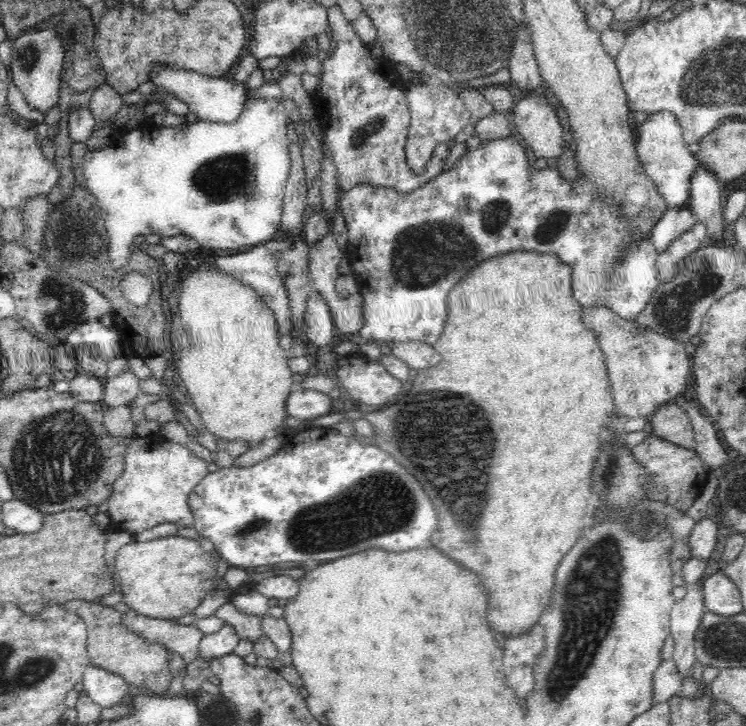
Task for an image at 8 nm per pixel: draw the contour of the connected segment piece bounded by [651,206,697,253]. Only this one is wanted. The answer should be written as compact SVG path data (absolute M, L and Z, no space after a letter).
M669 207L660 221L652 228L651 244L659 253L664 252L676 238L685 234L696 222L696 218L689 208Z

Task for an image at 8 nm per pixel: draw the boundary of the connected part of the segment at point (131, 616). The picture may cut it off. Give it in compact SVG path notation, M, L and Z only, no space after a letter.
M135 610L122 614L122 623L128 630L152 644L162 644L168 651L177 652L186 664L198 658L200 642L204 633L196 623L172 624L170 619L142 616Z

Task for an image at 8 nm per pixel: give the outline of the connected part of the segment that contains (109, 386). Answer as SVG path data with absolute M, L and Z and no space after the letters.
M130 367L128 371L106 378L104 396L100 402L108 408L116 408L132 401L141 392L140 379L134 375Z

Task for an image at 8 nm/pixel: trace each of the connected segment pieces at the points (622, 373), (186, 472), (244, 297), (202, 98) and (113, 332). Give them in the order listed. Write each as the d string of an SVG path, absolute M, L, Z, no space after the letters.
M603 306L583 307L582 321L598 334L613 401L620 412L632 418L650 417L661 404L673 402L684 392L692 367L692 359L686 353L685 344L654 332L636 320L624 320Z
M136 438L134 442L129 440L123 470L113 484L112 494L107 498L107 513L112 519L113 529L131 532L135 536L164 522L173 522L178 527L192 526L195 516L188 497L208 474L208 464L176 442L152 438Z
M196 272L195 275L188 276L184 280L184 284L180 286L178 298L179 313L176 320L176 328L178 328L178 345L182 347L176 369L178 370L176 372L178 383L186 386L190 394L189 398L192 398L190 402L199 413L207 430L206 432L218 439L223 439L225 442L246 440L250 444L249 448L259 446L268 435L279 432L283 420L288 417L286 411L288 395L291 394L295 387L294 382L290 378L293 372L289 369L289 358L286 357L285 351L280 347L279 342L281 337L276 330L276 322L274 322L271 312L261 304L256 291L250 287L245 287L244 284L238 283L237 280L229 276L222 275L222 273Z
M154 68L152 70L152 84L171 92L182 102L189 106L189 112L198 116L199 120L206 120L213 123L234 122L242 112L246 100L246 88L244 83L237 83L233 80L204 76L194 71L169 70L169 68Z
M99 319L76 326L68 333L67 338L68 345L74 348L75 352L80 345L89 345L94 347L100 358L107 360L122 354L122 348L119 345L121 342L120 330L104 326Z

